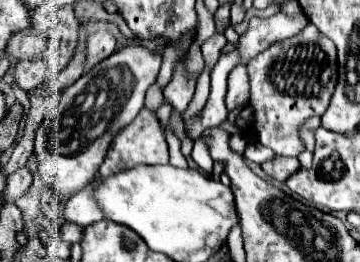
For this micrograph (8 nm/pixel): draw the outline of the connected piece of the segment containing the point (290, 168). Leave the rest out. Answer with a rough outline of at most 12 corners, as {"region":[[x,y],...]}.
{"region":[[275,157],[263,169],[273,179],[285,181],[299,169],[295,157]]}

